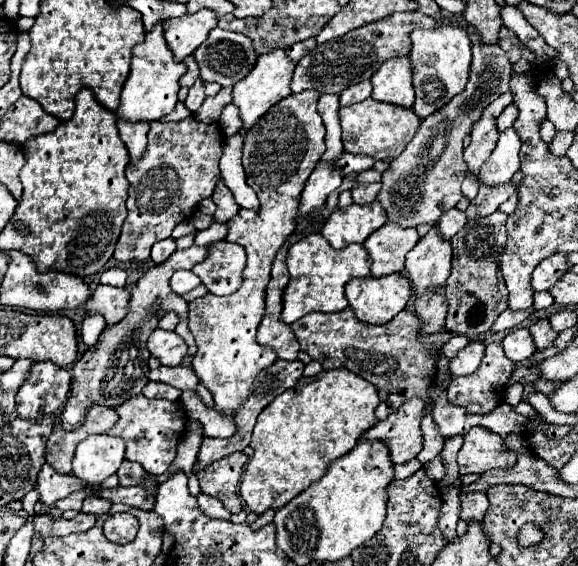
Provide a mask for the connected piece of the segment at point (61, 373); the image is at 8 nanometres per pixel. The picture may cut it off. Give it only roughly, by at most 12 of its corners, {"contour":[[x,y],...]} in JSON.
{"contour":[[51,362],[35,364],[17,392],[23,418],[63,408],[71,374]]}

